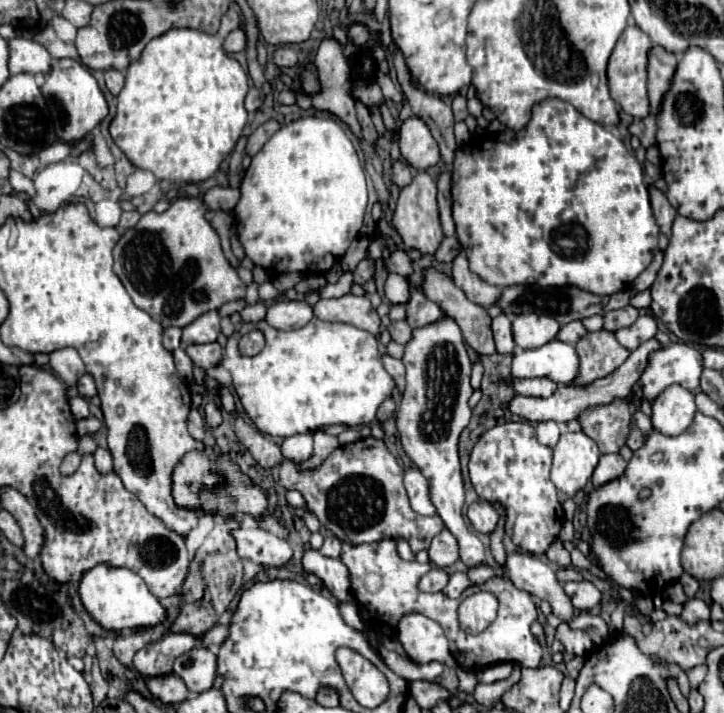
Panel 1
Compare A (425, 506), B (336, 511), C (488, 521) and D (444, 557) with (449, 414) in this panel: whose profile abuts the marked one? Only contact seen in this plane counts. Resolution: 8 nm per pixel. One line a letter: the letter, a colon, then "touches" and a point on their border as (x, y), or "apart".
A: touches (428, 484)
B: touches (441, 519)
C: touches (472, 528)
D: touches (456, 542)

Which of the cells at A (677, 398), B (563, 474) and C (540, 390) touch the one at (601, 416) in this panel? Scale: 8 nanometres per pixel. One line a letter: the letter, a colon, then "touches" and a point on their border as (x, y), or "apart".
A: apart
B: touches (592, 440)
C: apart

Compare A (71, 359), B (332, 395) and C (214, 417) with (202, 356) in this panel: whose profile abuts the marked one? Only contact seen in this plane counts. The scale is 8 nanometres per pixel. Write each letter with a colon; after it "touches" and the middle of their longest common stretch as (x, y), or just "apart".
A: apart
B: touches (222, 356)
C: apart

